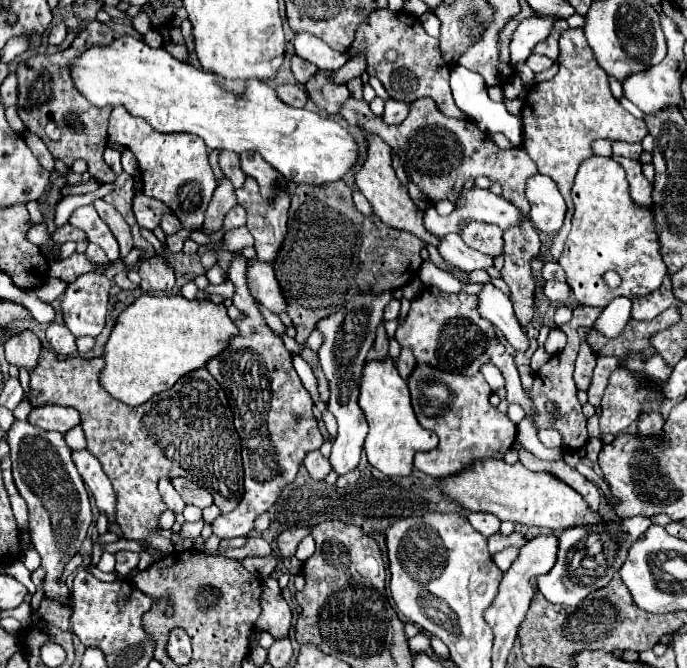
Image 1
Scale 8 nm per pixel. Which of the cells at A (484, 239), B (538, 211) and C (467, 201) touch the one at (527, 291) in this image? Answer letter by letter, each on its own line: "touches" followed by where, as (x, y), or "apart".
A: touches (502, 241)
B: touches (533, 223)
C: touches (514, 225)

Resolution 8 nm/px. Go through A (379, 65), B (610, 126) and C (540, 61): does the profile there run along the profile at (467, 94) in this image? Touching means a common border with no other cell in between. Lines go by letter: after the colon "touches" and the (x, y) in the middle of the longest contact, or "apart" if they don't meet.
A: touches (452, 94)
B: touches (522, 130)
C: apart

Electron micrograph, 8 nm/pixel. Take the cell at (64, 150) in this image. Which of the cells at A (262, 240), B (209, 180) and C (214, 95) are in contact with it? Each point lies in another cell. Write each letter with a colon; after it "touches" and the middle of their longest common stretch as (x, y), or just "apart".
A: apart
B: touches (108, 126)
C: touches (75, 85)

